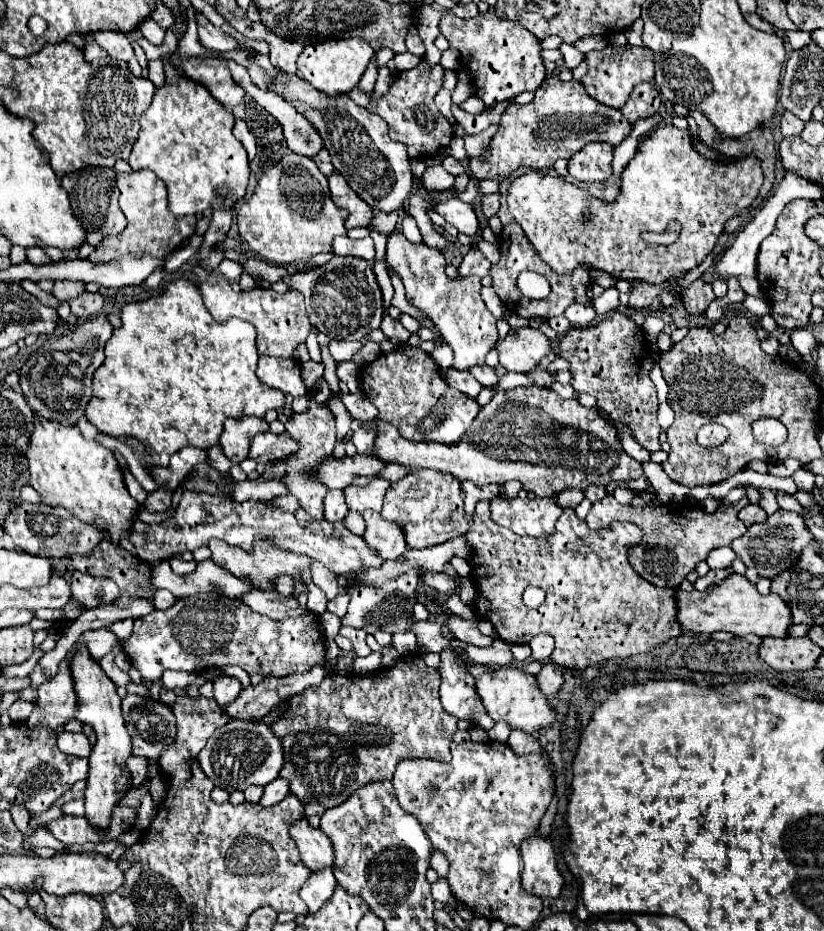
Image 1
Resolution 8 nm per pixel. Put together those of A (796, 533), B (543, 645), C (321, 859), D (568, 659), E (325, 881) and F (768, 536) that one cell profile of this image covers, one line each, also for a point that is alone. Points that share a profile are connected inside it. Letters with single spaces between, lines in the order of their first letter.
A F
B
C
D
E

